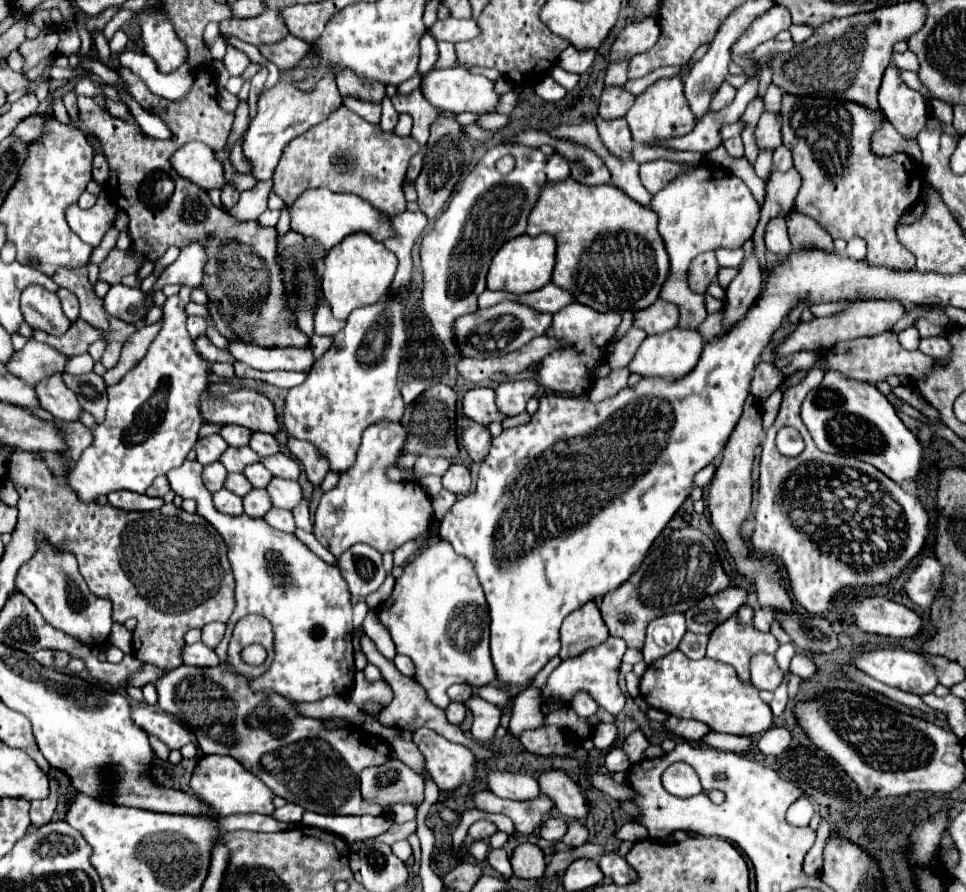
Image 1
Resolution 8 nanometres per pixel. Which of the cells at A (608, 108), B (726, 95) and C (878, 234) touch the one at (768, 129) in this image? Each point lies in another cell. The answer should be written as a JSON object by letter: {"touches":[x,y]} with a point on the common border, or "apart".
{"A":"apart","B":"apart","C":{"touches":[781,130]}}

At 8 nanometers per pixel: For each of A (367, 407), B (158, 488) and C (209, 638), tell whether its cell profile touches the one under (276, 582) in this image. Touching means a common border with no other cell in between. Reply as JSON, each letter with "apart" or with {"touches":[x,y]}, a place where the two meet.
{"A":"apart","B":{"touches":[168,482]},"C":{"touches":[223,636]}}

